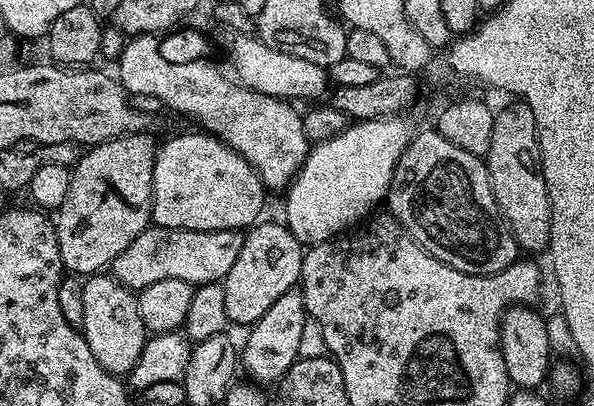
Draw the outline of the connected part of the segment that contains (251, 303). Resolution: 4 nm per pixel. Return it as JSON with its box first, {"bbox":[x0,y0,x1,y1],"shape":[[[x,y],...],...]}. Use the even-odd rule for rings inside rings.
{"bbox":[222,221,305,328],"shape":[[[261,221],[244,234],[242,252],[238,252],[238,260],[234,260],[222,283],[229,323],[236,325],[237,322],[243,328],[255,326],[259,318],[266,316],[270,304],[274,304],[278,296],[299,283],[305,247],[291,234],[287,225],[277,222]]]}

